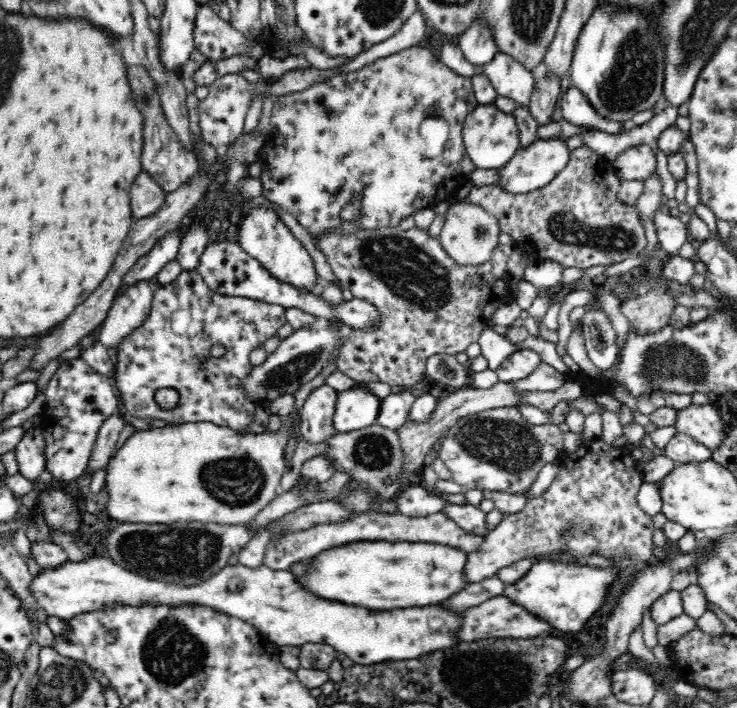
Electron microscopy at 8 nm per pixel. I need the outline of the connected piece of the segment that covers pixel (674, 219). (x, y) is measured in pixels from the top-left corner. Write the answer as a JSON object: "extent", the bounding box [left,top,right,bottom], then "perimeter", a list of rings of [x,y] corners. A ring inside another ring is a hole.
{"extent":[651,208,690,256],"perimeter":[[[660,208],[656,210],[651,220],[661,249],[669,256],[678,254],[682,244],[690,237],[687,224],[680,221],[676,212],[664,213]]]}

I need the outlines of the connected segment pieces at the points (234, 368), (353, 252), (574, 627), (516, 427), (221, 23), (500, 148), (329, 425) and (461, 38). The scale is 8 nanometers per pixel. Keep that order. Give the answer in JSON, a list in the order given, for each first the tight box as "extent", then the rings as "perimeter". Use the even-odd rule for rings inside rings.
[{"extent":[110,270,287,433],"perimeter":[[[196,270],[182,271],[177,279],[165,285],[155,284],[152,304],[140,328],[128,333],[114,348],[115,365],[110,378],[119,392],[120,407],[128,415],[144,419],[160,419],[166,425],[212,422],[226,426],[238,433],[249,433],[256,420],[258,408],[264,401],[254,399],[244,391],[244,380],[252,372],[250,352],[264,348],[264,344],[276,335],[276,330],[287,322],[284,307],[279,304],[254,300],[243,296],[228,296],[210,288]],[[214,344],[222,344],[226,353],[217,358],[210,355]],[[162,388],[173,388],[178,393],[176,404],[167,410],[156,399]]]},{"extent":[317,226,514,389],"perimeter":[[[416,226],[408,230],[402,230],[400,227],[382,227],[372,230],[359,230],[354,228],[354,234],[335,234],[335,232],[328,232],[328,234],[320,236],[317,245],[322,252],[324,252],[328,264],[335,274],[335,278],[339,280],[342,287],[348,288],[348,290],[352,292],[353,298],[369,302],[379,314],[379,329],[376,332],[370,333],[363,329],[350,329],[350,340],[348,340],[348,344],[340,350],[336,359],[338,372],[346,374],[348,378],[352,378],[352,380],[356,382],[380,382],[388,384],[391,387],[401,386],[404,389],[410,389],[416,386],[416,384],[420,384],[422,378],[424,378],[428,358],[432,358],[432,356],[436,356],[436,354],[456,356],[456,354],[464,352],[470,344],[478,343],[480,334],[482,334],[486,328],[490,327],[490,320],[494,312],[496,312],[500,306],[514,301],[514,296],[512,295],[513,285],[506,272],[506,264],[508,264],[508,258],[510,258],[510,254],[512,254],[513,251],[510,245],[498,243],[492,251],[490,258],[479,265],[464,265],[454,261],[454,259],[446,253],[446,249],[442,247],[439,237],[431,236],[430,233],[428,233],[428,228],[425,229]]]},{"extent":[502,562,616,632],"perimeter":[[[558,562],[534,563],[518,580],[505,583],[502,596],[525,612],[562,632],[578,631],[602,608],[606,589],[616,580],[616,570],[566,566]]]},{"extent":[435,407,564,495],"perimeter":[[[517,407],[487,409],[476,414],[458,418],[448,432],[443,434],[435,449],[450,472],[452,482],[460,485],[463,491],[503,491],[514,495],[526,495],[535,482],[540,469],[553,460],[563,457],[564,430],[558,425],[534,425],[520,415]]]},{"extent":[193,5,261,63],"perimeter":[[[200,5],[194,17],[193,43],[201,55],[214,63],[231,56],[261,56],[247,50],[247,44],[254,41],[240,34],[229,21],[223,20],[208,5]]]},{"extent":[463,104,520,170],"perimeter":[[[493,104],[478,105],[467,114],[463,124],[463,145],[475,168],[492,170],[502,168],[520,148],[519,132],[510,113],[498,111]]]},{"extent":[297,384,338,445],"perimeter":[[[324,384],[310,392],[303,404],[300,428],[297,430],[301,441],[316,445],[337,436],[333,416],[338,393]]]},{"extent":[456,20,497,72],"perimeter":[[[479,20],[471,22],[471,26],[458,35],[456,43],[464,58],[478,72],[482,70],[482,67],[486,67],[497,54],[490,29],[487,25],[482,25]]]}]

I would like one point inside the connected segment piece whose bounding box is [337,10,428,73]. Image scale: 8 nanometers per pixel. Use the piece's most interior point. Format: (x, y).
(414, 29)

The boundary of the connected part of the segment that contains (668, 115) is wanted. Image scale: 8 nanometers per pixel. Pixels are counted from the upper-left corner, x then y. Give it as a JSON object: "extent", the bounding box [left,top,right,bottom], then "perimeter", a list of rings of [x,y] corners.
{"extent":[575,104,679,161],"perimeter":[[[670,104],[659,113],[654,114],[644,124],[624,123],[624,126],[615,133],[584,129],[575,135],[592,152],[612,161],[630,148],[636,148],[636,146],[642,146],[642,144],[653,146],[656,137],[665,128],[672,127],[677,116],[679,116],[677,107]]]}

